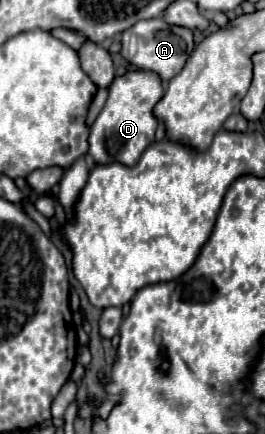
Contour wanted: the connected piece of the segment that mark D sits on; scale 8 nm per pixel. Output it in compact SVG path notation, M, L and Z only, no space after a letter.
M128 71L122 77L116 77L108 101L100 115L96 117L90 137L88 137L88 153L96 165L106 165L106 163L122 163L122 165L136 165L142 151L152 143L154 131L156 131L156 117L152 115L154 105L160 101L164 95L164 89L160 85L160 77L152 71Z

